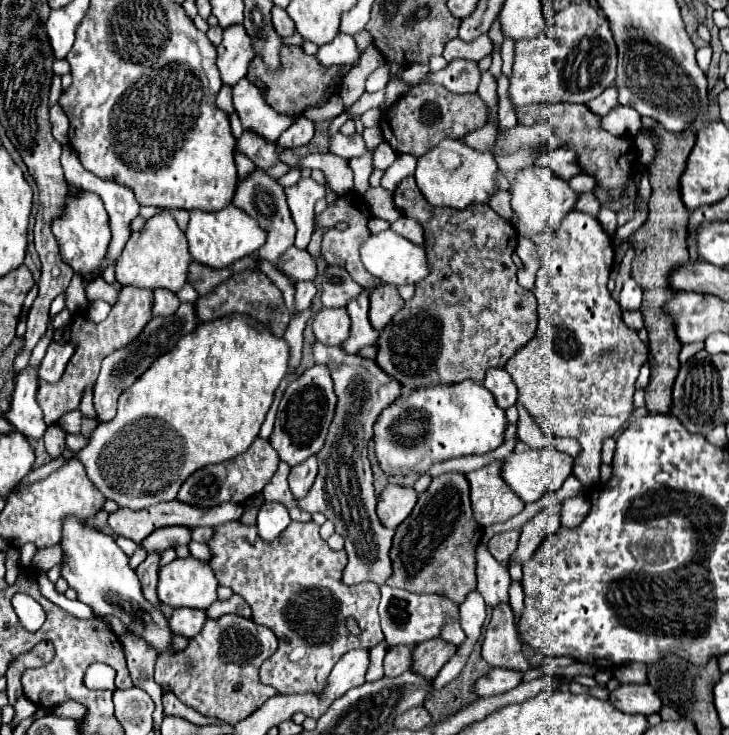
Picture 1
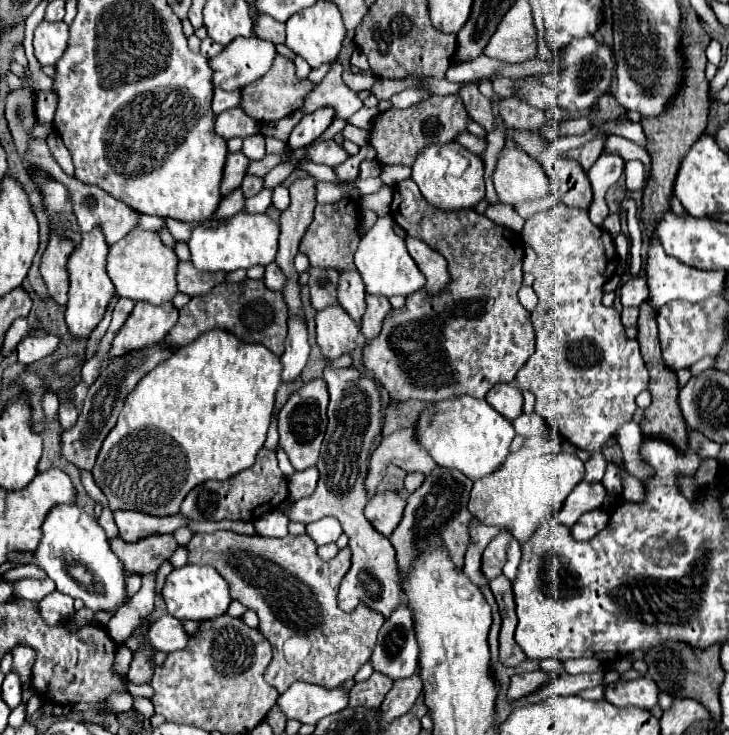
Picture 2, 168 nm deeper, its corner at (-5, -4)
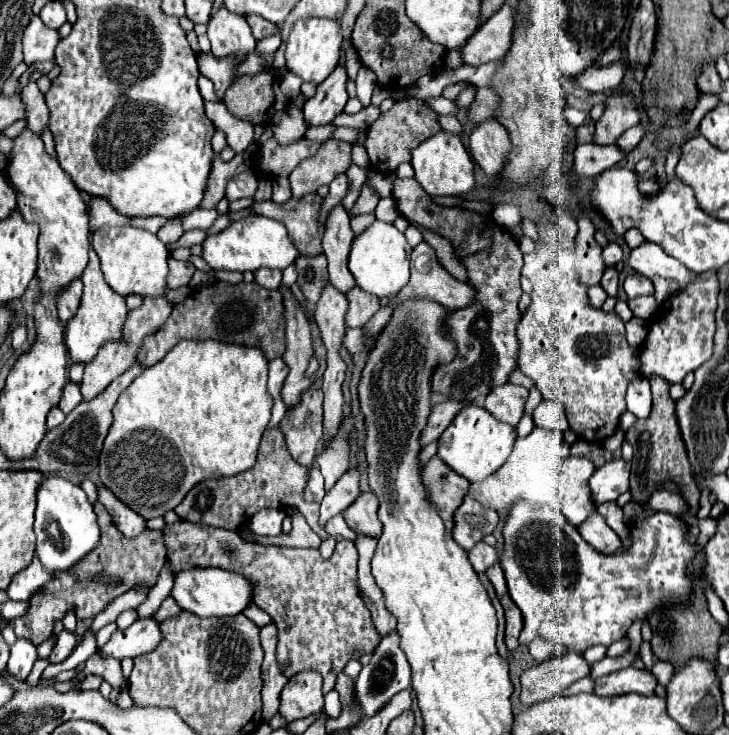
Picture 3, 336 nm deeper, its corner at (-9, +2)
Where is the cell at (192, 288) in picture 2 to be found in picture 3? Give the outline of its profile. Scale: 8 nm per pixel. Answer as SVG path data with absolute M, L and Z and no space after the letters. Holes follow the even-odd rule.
M169 258L169 274L167 274L167 288L181 288L187 286L191 276L195 272L195 266L191 262L181 262L175 258Z

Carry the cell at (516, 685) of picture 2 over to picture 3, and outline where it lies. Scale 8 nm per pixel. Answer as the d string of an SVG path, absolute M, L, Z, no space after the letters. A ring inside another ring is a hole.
M567 652L565 656L545 660L521 674L521 704L531 706L555 698L557 692L589 676L589 672L591 664L587 664L579 652Z

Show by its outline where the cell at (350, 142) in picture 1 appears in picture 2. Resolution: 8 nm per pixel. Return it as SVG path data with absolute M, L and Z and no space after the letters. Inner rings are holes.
M333 138L313 144L313 146L309 148L309 152L307 152L307 160L319 162L319 164L327 164L327 166L343 164L343 162L349 160L349 158L351 158L351 156L345 152L345 148L339 146Z

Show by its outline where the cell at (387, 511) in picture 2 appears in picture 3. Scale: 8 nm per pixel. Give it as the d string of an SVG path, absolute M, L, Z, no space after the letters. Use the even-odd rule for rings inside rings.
M363 492L357 496L357 500L343 512L343 518L347 526L365 536L379 538L381 536L381 524L377 520L377 500L371 496L371 492Z

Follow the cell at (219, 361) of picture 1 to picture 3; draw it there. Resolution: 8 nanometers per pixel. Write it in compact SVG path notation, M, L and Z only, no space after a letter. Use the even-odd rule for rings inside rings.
M181 340L163 360L145 368L113 406L113 424L99 456L101 482L145 520L163 516L195 484L249 470L255 464L261 436L271 420L271 408L273 398L267 392L267 358L263 352L215 340Z

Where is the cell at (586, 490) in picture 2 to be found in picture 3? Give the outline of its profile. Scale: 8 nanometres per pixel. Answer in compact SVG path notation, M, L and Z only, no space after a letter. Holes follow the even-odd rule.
M623 458L611 460L611 462L603 464L601 468L597 468L589 482L591 494L595 496L595 504L613 502L623 492L627 492L629 490L629 474L631 474L631 464L625 462Z

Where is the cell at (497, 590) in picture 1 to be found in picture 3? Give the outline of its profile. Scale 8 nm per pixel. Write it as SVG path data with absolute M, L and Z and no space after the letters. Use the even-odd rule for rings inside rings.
M465 496L463 504L455 512L453 538L465 548L471 550L485 534L491 534L499 524L499 516L495 510L481 506L471 496Z

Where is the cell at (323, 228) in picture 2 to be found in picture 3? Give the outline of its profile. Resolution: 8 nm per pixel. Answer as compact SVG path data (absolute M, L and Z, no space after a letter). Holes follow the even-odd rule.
M307 194L299 200L291 198L285 204L275 202L255 202L251 206L253 214L275 218L283 222L289 230L289 236L295 240L295 246L303 256L317 256L321 252L323 226L317 224L317 212L321 206L321 196Z

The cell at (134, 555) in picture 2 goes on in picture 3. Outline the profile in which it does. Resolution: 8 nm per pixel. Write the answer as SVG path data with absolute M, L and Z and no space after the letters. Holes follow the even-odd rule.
M95 502L93 510L97 514L97 524L101 530L99 544L87 556L83 556L73 568L65 572L53 572L53 580L31 596L29 610L11 622L17 638L31 640L35 646L39 646L43 640L47 640L53 634L53 624L57 620L63 620L69 610L73 610L79 620L93 618L99 612L103 612L107 604L111 604L117 596L133 588L149 590L155 586L167 554L167 548L163 544L163 534L159 530L143 530L135 538L125 538L115 528L103 504Z

